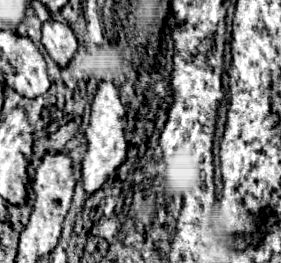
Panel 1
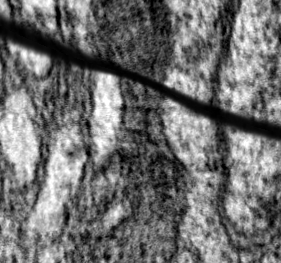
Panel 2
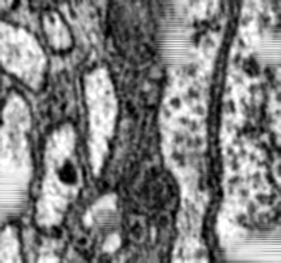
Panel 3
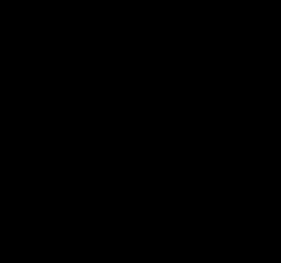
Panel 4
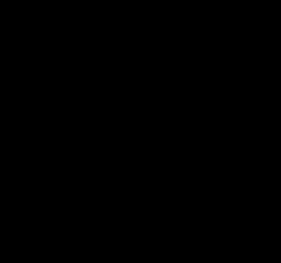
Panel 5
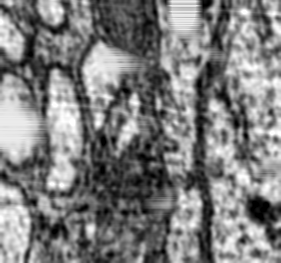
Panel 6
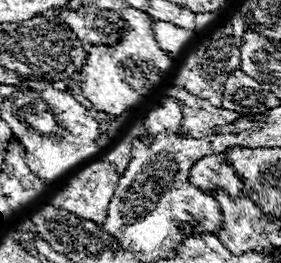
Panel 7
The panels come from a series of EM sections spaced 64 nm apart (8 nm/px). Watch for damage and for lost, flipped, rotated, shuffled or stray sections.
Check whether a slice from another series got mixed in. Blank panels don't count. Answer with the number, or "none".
7

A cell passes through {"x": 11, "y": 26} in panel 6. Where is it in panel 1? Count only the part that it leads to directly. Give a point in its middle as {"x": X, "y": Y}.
{"x": 25, "y": 68}

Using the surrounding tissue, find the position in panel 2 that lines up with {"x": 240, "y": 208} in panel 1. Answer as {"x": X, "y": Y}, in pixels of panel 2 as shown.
{"x": 251, "y": 191}

